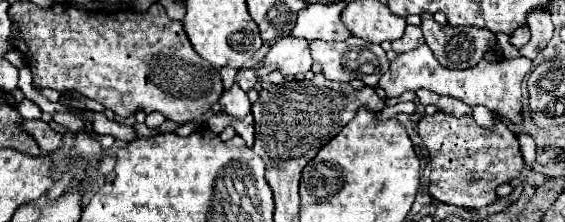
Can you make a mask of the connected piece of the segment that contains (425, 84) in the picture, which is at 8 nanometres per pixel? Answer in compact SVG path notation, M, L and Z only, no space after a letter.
M421 44L411 52L397 54L389 70L381 76L379 86L385 90L387 98L397 98L407 90L419 90L419 88L445 94L445 96L455 96L469 106L481 104L489 110L497 110L503 118L509 118L511 122L517 124L521 122L521 82L525 74L531 70L531 66L533 60L517 56L517 58L499 58L499 60L483 58L475 68L447 70L441 64L437 64L431 48L427 44Z

